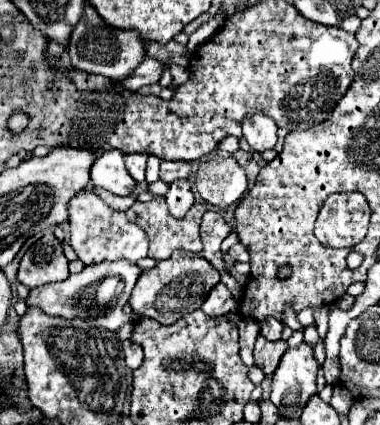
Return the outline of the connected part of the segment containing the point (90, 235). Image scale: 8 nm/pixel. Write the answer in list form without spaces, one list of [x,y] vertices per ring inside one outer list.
[[[93,187],[81,189],[81,193],[69,199],[69,223],[71,223],[71,247],[85,265],[101,261],[127,259],[137,263],[147,257],[147,235],[141,227],[131,223],[123,211],[105,207],[105,201],[93,191]]]

